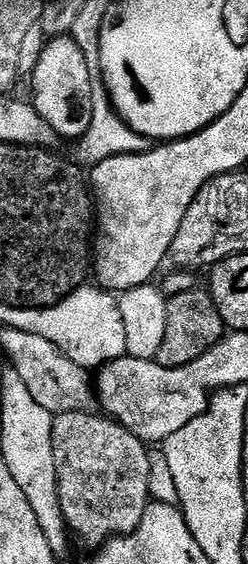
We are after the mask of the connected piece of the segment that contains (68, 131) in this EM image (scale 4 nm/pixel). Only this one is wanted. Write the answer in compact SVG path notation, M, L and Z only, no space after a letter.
M72 36L50 37L42 48L38 66L31 75L31 105L37 109L39 116L43 116L43 120L47 120L47 124L51 124L51 128L55 128L62 139L80 140L91 128L91 104L95 87L84 52L83 46Z

